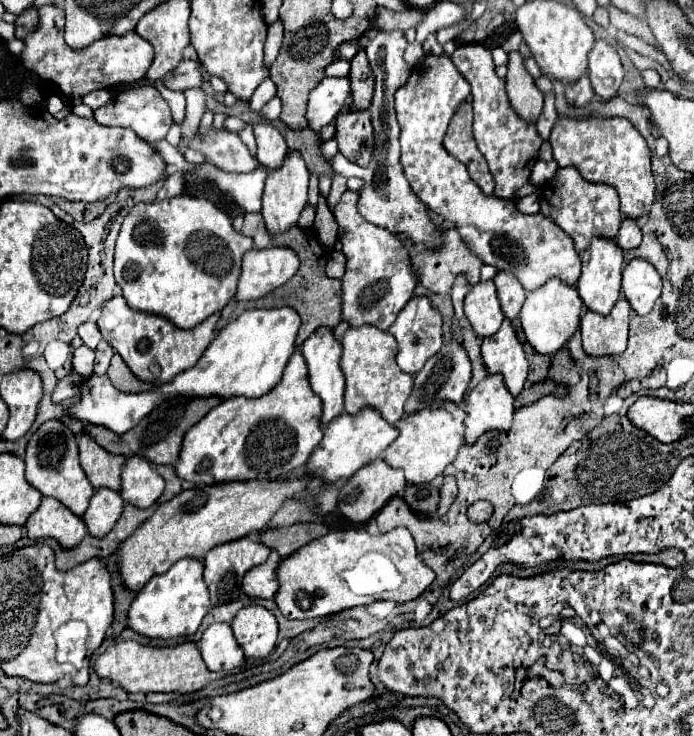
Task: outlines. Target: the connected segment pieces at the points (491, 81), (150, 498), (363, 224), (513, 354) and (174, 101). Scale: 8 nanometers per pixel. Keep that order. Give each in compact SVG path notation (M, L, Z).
M478 43L462 45L454 51L450 57L452 63L458 67L462 77L470 83L472 87L472 105L474 105L474 139L478 143L478 149L486 157L490 171L496 179L496 197L510 199L530 177L530 171L538 159L538 151L542 145L542 137L538 135L536 127L530 123L524 123L516 111L512 109L504 81L496 75L494 71L494 61L492 55L486 47Z
M130 457L122 471L122 499L144 509L158 501L164 491L164 479L158 475L156 467L144 457Z
M346 191L334 209L334 217L340 225L338 239L342 241L342 253L346 255L346 273L342 277L342 319L350 327L376 325L388 331L398 313L412 299L416 289L416 273L410 265L408 251L402 239L378 225L368 223L356 209L358 193Z
M504 319L498 333L484 339L482 359L488 373L500 373L504 377L504 385L514 397L524 389L528 361L508 319Z
M162 80L149 81L148 85L152 85L160 91L160 94L166 102L168 103L171 112L173 121L177 124L182 124L185 119L185 105L186 99L183 91L172 91L164 87Z

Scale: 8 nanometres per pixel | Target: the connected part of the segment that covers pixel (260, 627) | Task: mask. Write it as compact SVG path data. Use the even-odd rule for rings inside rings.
M250 605L238 611L232 631L248 659L266 659L276 647L278 621L266 607Z

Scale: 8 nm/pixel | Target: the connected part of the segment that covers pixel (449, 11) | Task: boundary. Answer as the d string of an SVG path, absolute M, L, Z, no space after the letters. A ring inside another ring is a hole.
M438 1L430 9L424 11L422 21L416 25L416 33L418 33L416 39L422 43L428 33L436 33L442 27L450 27L450 25L458 23L464 15L466 13L464 13L462 5L458 5L454 1Z

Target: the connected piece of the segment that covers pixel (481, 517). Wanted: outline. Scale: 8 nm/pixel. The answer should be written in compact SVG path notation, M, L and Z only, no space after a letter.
M476 501L476 503L468 509L468 517L470 517L470 521L476 521L476 523L488 521L488 519L492 517L492 511L494 511L494 507L492 507L488 501Z

